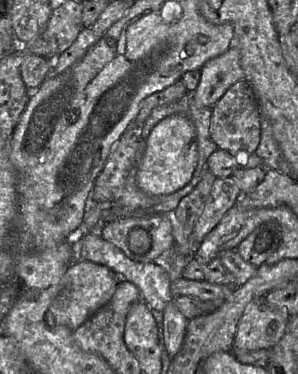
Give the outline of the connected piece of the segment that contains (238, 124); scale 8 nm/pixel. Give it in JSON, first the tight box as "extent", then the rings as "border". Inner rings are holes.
{"extent":[210,79,260,154],"border":[[[245,79],[230,86],[211,108],[210,136],[218,149],[236,154],[254,154],[260,142],[260,110]]]}

